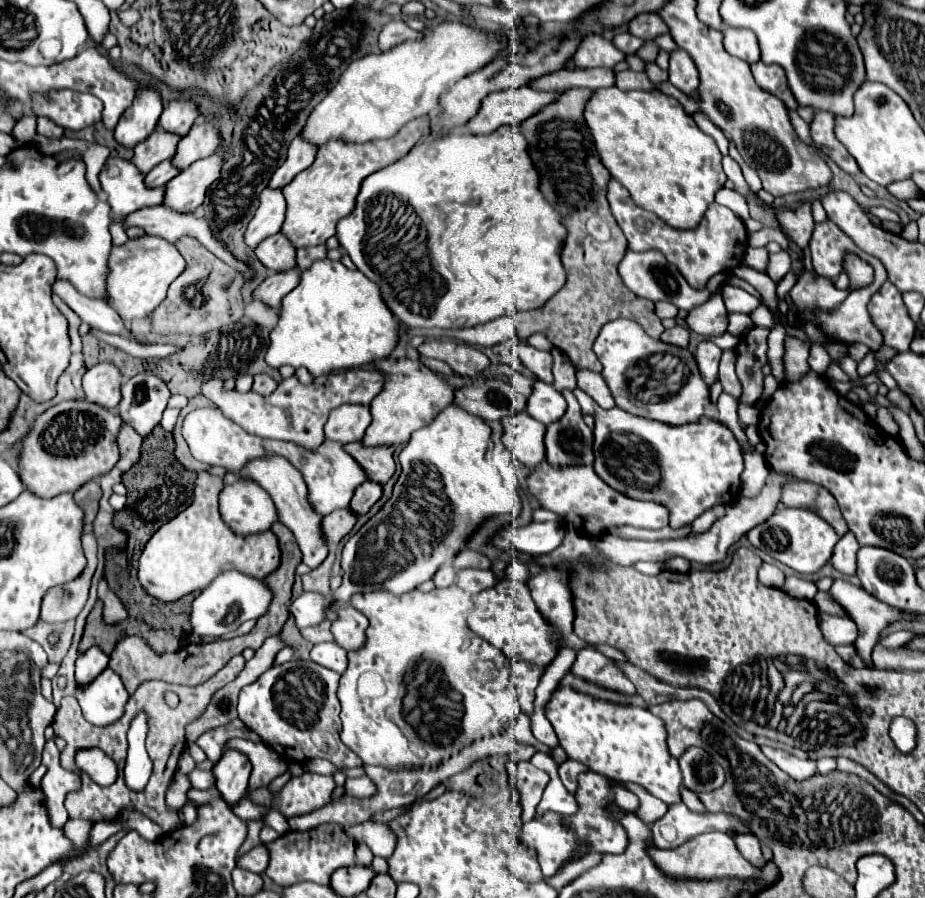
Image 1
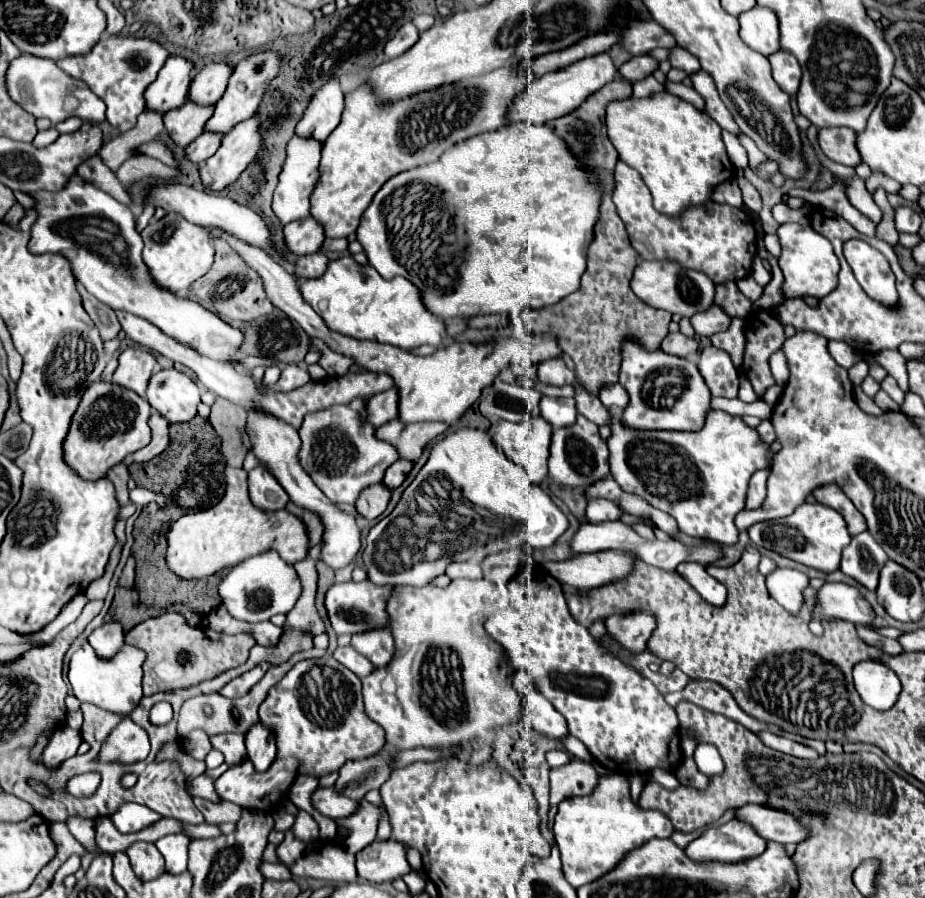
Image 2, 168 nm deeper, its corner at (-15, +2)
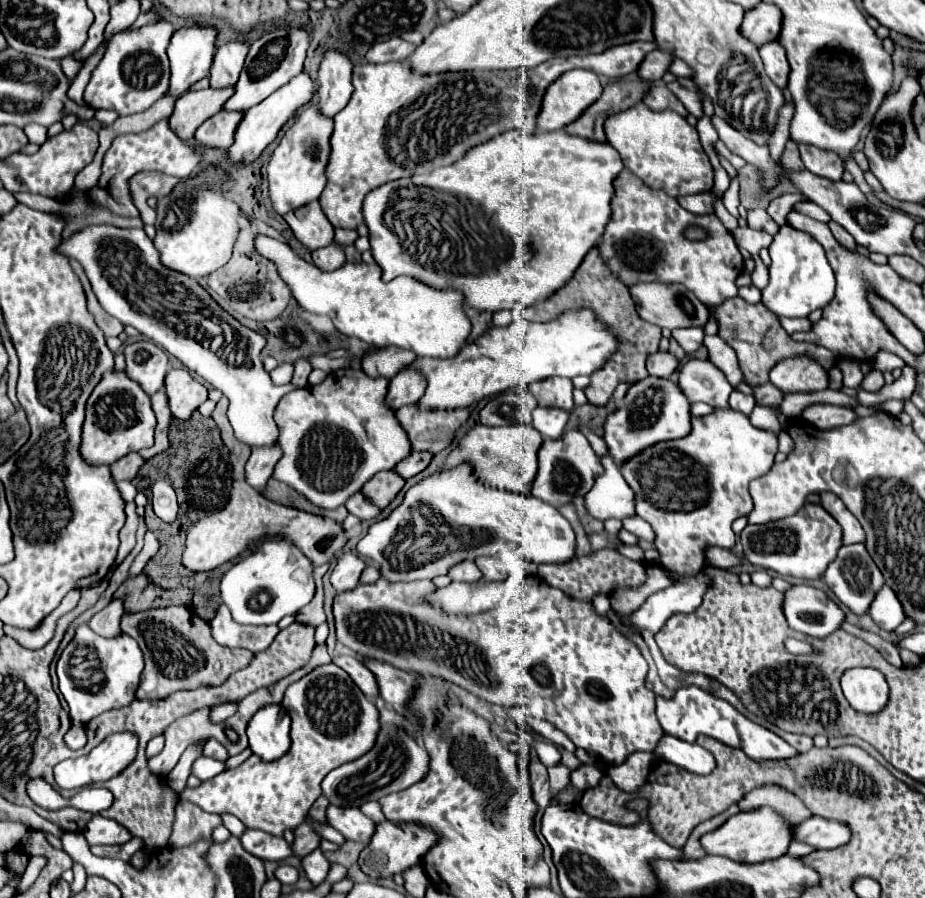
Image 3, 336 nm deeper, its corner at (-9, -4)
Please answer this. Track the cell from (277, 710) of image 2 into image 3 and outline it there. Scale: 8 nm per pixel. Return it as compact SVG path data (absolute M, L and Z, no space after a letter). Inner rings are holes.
M325 664L297 680L289 690L285 692L285 698L281 702L293 724L291 724L291 748L273 762L263 762L258 756L252 754L238 767L225 770L223 774L201 782L197 788L185 788L181 798L201 806L205 812L213 814L233 814L237 816L247 828L259 828L275 836L283 836L285 830L295 830L301 822L305 822L307 812L311 804L321 796L321 778L339 764L353 762L367 754L377 738L379 732L379 710L377 706L357 690L355 682L349 678L349 674L339 668L337 664Z

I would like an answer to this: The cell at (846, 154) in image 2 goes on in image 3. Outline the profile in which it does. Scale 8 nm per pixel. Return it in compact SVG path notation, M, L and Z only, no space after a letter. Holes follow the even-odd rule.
M799 146L799 154L809 172L833 182L841 180L843 166L837 154L825 154L825 150L813 150L813 146Z

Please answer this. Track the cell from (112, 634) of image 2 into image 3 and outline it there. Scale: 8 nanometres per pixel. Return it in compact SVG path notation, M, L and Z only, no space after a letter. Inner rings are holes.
M113 598L101 612L97 612L97 614L91 618L89 626L91 626L97 634L113 638L113 636L117 636L117 634L121 632L119 622L121 622L123 612L125 612L125 610L123 610L123 600Z

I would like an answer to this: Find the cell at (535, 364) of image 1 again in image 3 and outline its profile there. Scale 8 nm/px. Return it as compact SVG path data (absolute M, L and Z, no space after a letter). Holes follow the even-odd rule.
M549 378L545 382L529 384L529 392L543 408L561 408L565 412L571 412L575 406L573 382L569 378Z

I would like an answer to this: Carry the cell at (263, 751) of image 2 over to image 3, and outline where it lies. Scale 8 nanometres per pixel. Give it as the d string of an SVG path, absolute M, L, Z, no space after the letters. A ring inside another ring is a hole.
M267 704L247 726L249 748L261 760L271 762L291 746L291 718L281 704Z

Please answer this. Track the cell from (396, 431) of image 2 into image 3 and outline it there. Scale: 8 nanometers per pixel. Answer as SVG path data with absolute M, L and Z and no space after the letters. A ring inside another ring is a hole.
M407 404L397 410L397 418L405 426L413 450L433 450L437 454L451 444L455 430L469 418L471 410L421 410L417 404Z

